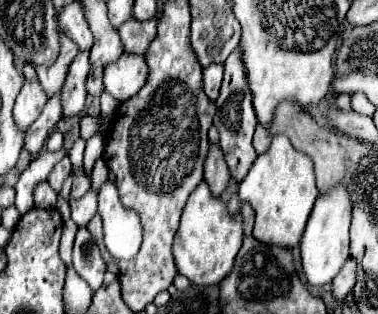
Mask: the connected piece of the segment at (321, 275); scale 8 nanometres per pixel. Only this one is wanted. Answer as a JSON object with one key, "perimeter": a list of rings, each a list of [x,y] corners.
{"perimeter":[[[336,186],[336,190],[330,190],[328,194],[318,196],[300,242],[300,260],[302,260],[302,270],[308,284],[322,288],[324,284],[332,282],[332,278],[340,272],[340,268],[348,260],[350,220],[352,220],[352,202],[344,186]]]}

